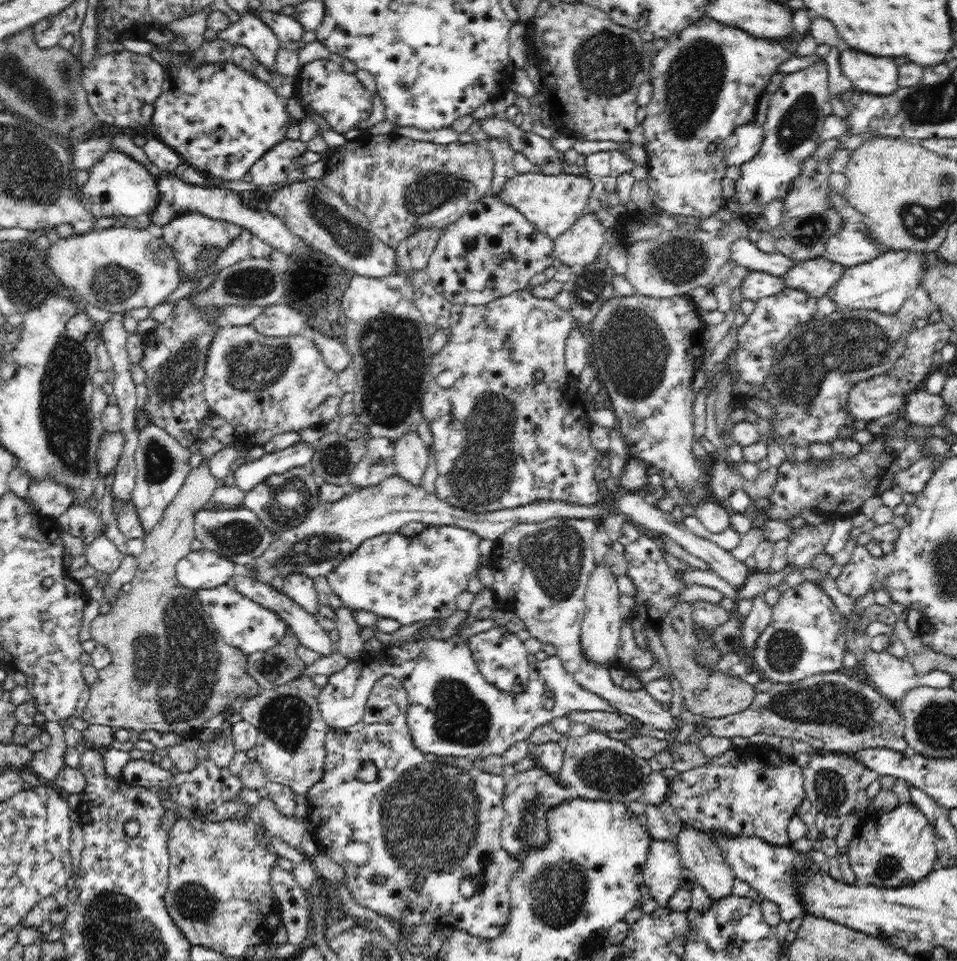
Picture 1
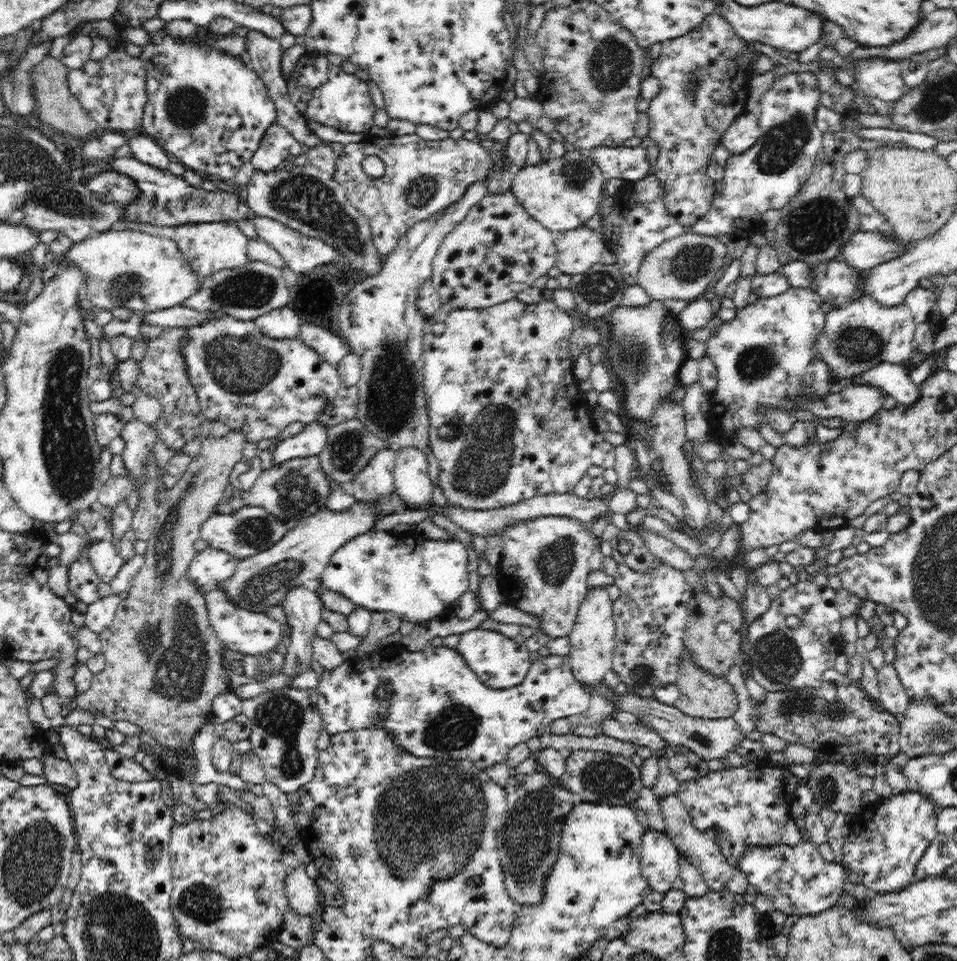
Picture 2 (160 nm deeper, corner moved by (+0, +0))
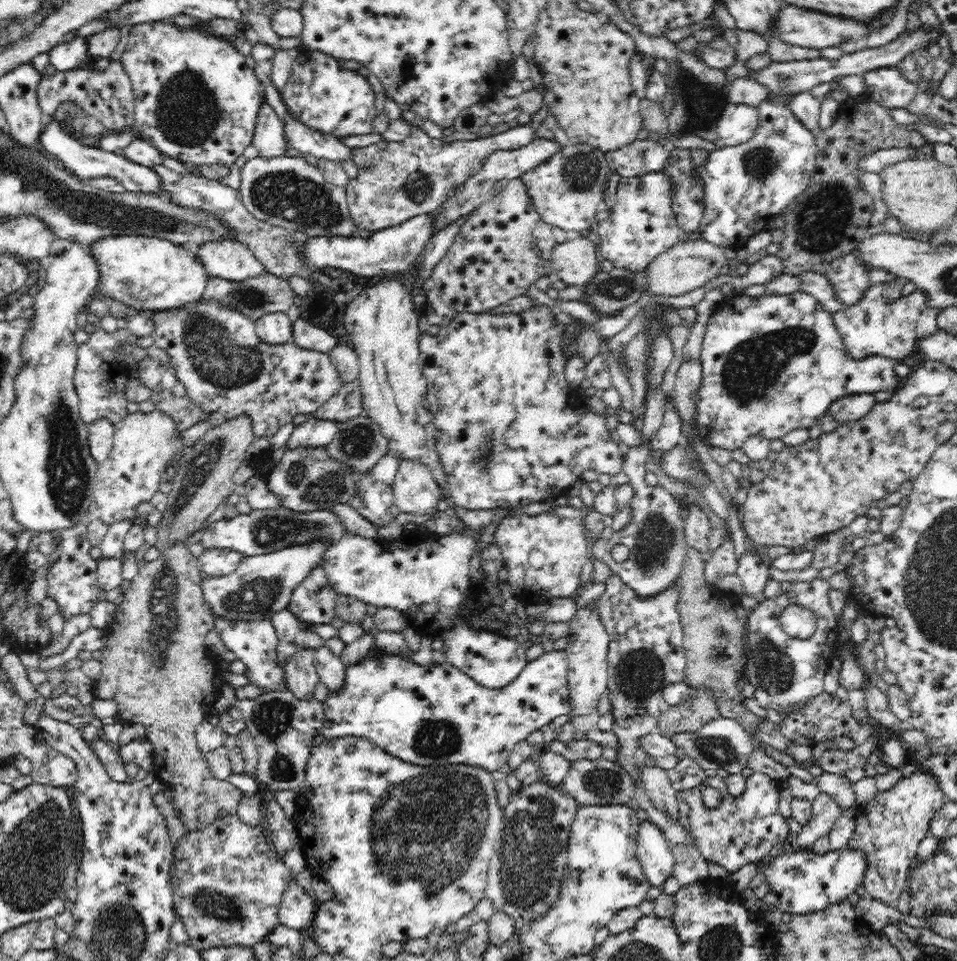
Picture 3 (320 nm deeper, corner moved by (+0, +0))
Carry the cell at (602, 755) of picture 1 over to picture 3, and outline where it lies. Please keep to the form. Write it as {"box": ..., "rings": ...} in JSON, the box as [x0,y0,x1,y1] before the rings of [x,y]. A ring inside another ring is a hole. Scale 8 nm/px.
{"box":[560,759,634,806],"rings":[[[582,759],[571,763],[570,772],[560,787],[566,791],[579,806],[626,804],[634,796],[634,783],[618,763],[601,759]]]}

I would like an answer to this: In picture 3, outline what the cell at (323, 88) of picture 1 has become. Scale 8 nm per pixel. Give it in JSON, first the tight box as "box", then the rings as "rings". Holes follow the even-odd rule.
{"box":[280,49,377,140],"rings":[[[301,49],[299,55],[294,59],[290,80],[281,90],[280,99],[294,119],[298,119],[310,129],[341,140],[348,136],[372,133],[372,120],[377,114],[374,107],[374,94],[366,76],[343,67],[338,59],[325,55],[323,52]]]}

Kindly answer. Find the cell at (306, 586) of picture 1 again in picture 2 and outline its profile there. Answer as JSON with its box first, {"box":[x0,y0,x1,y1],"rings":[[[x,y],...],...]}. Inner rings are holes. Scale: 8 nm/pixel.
{"box":[280,587,322,678],"rings":[[[296,587],[290,590],[284,597],[282,610],[286,615],[287,624],[289,627],[290,642],[287,646],[287,653],[284,655],[284,662],[280,672],[290,678],[298,676],[307,670],[311,669],[313,660],[313,640],[316,638],[316,630],[318,624],[322,621],[322,606],[321,598],[305,587]]]}

